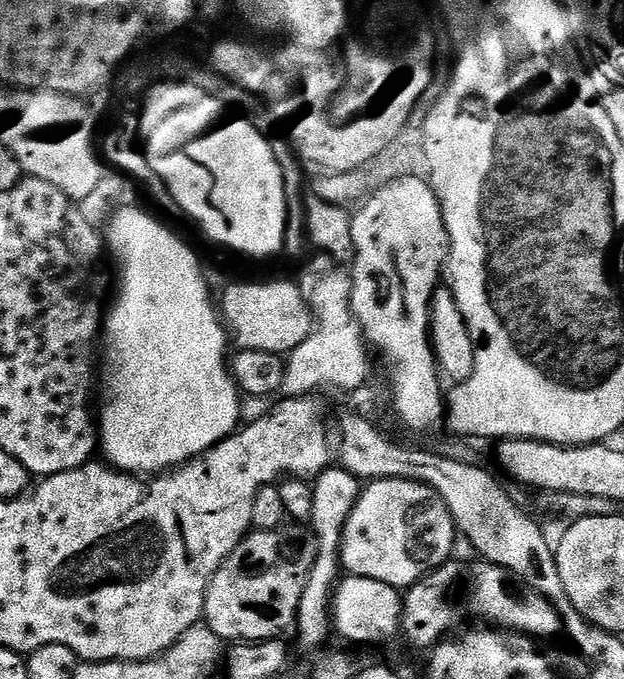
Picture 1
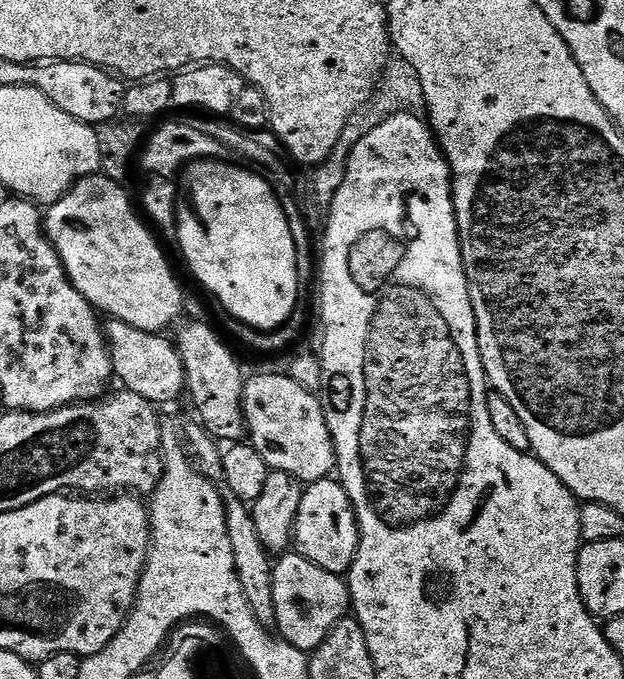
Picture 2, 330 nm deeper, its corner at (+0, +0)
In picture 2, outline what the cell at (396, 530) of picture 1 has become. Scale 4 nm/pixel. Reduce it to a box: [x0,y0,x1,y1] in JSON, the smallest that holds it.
[294,478,360,574]

